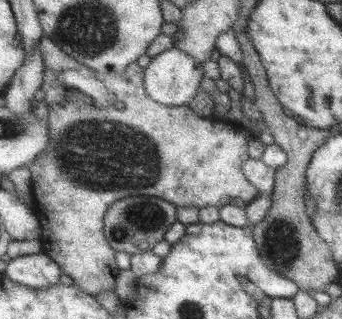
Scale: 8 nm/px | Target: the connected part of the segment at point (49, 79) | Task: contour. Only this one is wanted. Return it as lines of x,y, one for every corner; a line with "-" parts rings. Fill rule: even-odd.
44,38
40,44
41,51
43,51
44,61
46,64
45,80
42,90
45,92
46,97
42,104
45,104
48,111
48,122
50,123
50,133
51,142
50,147
31,165
33,170
33,177
31,179
31,186
33,187
33,197
37,203
36,211
41,220
41,228
43,228
43,234
41,234
40,239
46,242
47,248
45,253
51,258
54,258
60,264
65,274
72,276
77,286
80,286
85,292
91,293
93,296
97,296
99,292
103,290
116,290
116,282
119,273
121,272
121,267
119,266
117,260
117,250
114,250
109,244
109,240
105,234
105,223
104,218
109,212
109,207
117,200
122,198
127,198
128,196
137,195
149,195
158,196
172,202
179,206
199,206
201,209
206,206
218,206
221,208
225,204
229,203
242,203
248,204
252,203
257,197
260,196
259,189
246,177
246,173
243,170
245,163
250,159
250,141
253,138
253,134
243,127
241,124
235,122
229,122
228,120
218,119
214,117
203,117
199,116
197,112
193,112
191,106
166,106
161,104
157,100
154,100
150,96
148,90
146,89
146,68
139,66
137,61
130,64
126,68
125,72
121,74
101,74
100,78
104,79
105,84
111,92
111,102
109,107
98,108
93,100
89,96
82,95
79,91
67,89
63,81
60,79
61,73
64,70
69,69
79,69
83,64
81,64
76,58
73,58
70,54
63,51
59,44
55,44
55,40
50,40
49,38
-
115,102
121,102
124,104
124,109
117,108

